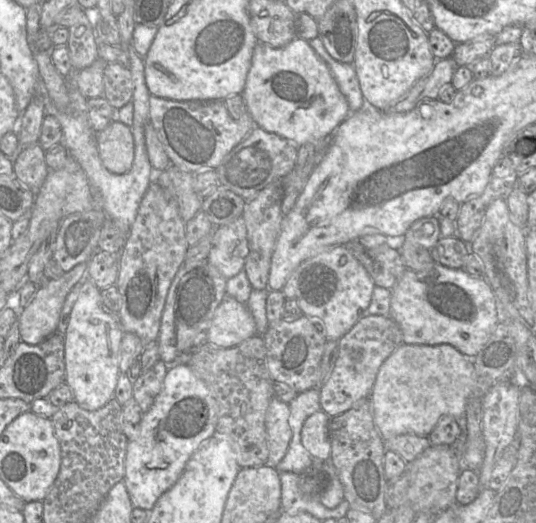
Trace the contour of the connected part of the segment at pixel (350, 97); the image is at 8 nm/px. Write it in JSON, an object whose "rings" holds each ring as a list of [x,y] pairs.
{"rings":[[[319,37],[308,41],[308,43],[329,66],[341,92],[348,101],[351,113],[366,106],[353,63],[342,63],[332,58]]]}

